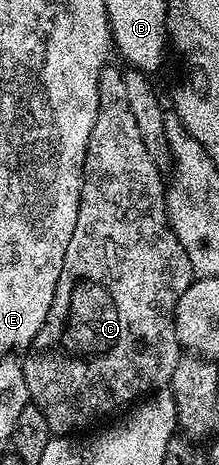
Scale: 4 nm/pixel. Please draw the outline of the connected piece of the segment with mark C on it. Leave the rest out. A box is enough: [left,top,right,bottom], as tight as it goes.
[23,63,193,435]

